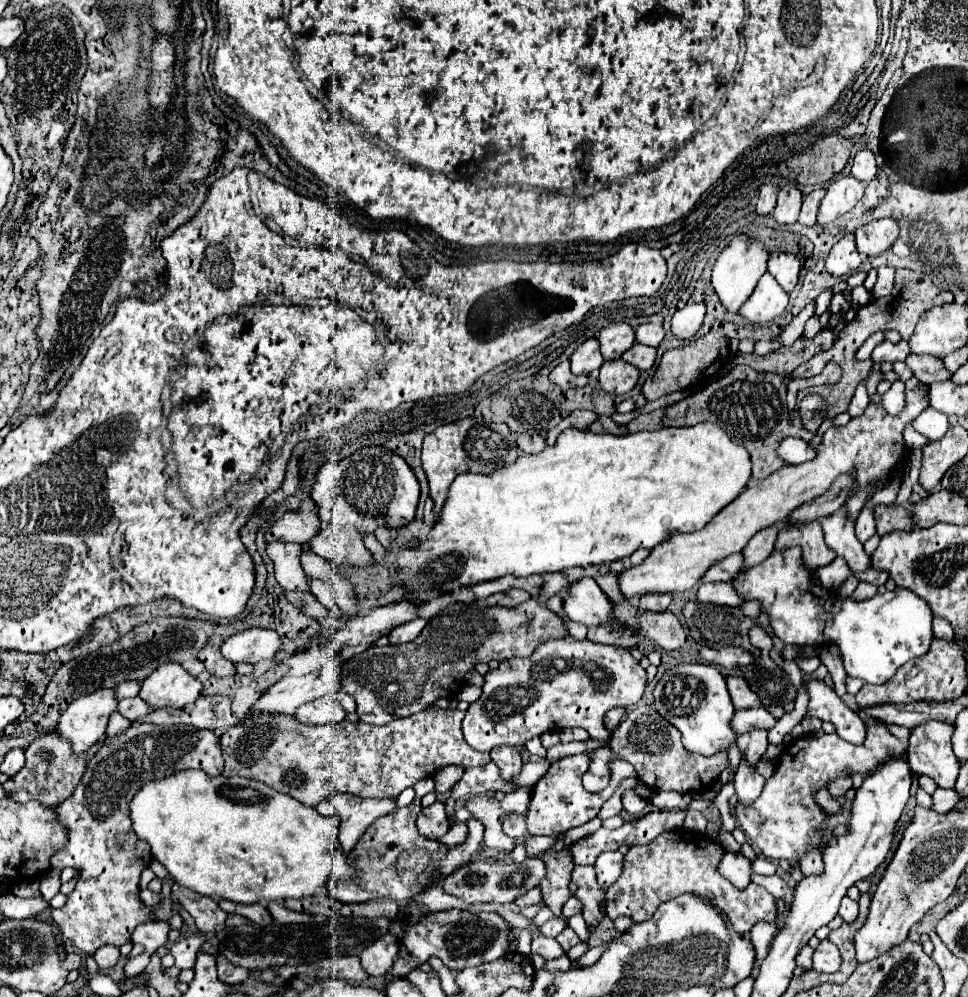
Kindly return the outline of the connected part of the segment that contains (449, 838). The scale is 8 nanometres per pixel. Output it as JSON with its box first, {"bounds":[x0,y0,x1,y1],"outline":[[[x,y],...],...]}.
{"bounds":[441,822,469,848],"outline":[[[457,822],[455,828],[451,828],[451,830],[441,838],[441,842],[443,842],[447,848],[451,848],[451,846],[455,846],[455,844],[461,844],[461,842],[467,838],[467,834],[469,834],[467,824],[465,824],[465,822]]]}

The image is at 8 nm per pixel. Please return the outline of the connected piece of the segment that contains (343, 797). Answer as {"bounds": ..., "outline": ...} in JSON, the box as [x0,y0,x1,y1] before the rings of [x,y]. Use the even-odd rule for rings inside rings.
{"bounds":[315,794,397,852],"outline":[[[335,794],[319,802],[315,810],[323,816],[339,816],[339,842],[345,852],[349,852],[357,840],[363,836],[369,824],[373,824],[379,816],[387,816],[397,810],[397,800],[365,800],[353,794]]]}

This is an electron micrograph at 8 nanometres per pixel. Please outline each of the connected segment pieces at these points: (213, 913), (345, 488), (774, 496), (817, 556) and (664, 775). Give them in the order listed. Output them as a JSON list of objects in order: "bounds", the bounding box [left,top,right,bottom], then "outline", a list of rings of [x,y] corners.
[{"bounds":[173,882,227,932],"outline":[[[177,882],[173,884],[173,898],[179,900],[179,904],[193,916],[201,932],[213,932],[227,918],[227,914],[219,908],[219,904],[213,898],[191,892]]]},{"bounds":[311,448,419,534],"outline":[[[361,448],[339,464],[325,464],[311,490],[319,506],[319,518],[331,528],[353,526],[359,534],[373,534],[377,528],[405,528],[415,520],[419,482],[399,456],[385,448]]]},{"bounds":[619,402,909,600],"outline":[[[869,402],[867,410],[851,418],[847,426],[831,426],[821,442],[815,446],[817,456],[809,462],[797,464],[797,466],[783,466],[781,470],[773,472],[769,478],[765,478],[757,486],[745,488],[731,504],[727,504],[705,528],[697,532],[671,532],[671,538],[663,540],[659,546],[651,550],[651,554],[637,566],[627,568],[619,574],[619,590],[621,594],[631,600],[635,596],[653,594],[653,592],[685,592],[691,590],[699,576],[715,562],[729,554],[741,552],[745,544],[763,528],[783,522],[795,508],[801,504],[807,504],[815,500],[817,496],[831,490],[835,478],[841,474],[853,478],[853,490],[851,494],[857,494],[859,490],[873,486],[881,482],[881,490],[887,488],[893,480],[893,476],[903,472],[903,464],[909,456],[909,446],[903,440],[905,420],[899,416],[887,414],[883,404]]]},{"bounds":[775,522,837,572],"outline":[[[811,522],[811,524],[803,524],[803,526],[783,526],[779,530],[775,550],[785,550],[791,546],[801,548],[803,566],[811,572],[821,566],[831,564],[837,558],[837,554],[825,544],[819,522]]]},{"bounds":[583,706,727,792],"outline":[[[637,706],[633,708],[623,722],[613,730],[611,738],[605,746],[589,750],[591,758],[589,770],[583,774],[583,784],[591,792],[599,792],[609,786],[611,768],[609,762],[619,758],[633,764],[639,778],[649,784],[655,792],[659,790],[677,790],[677,792],[701,792],[707,790],[719,774],[727,768],[727,752],[719,752],[715,756],[699,756],[691,754],[681,744],[681,732],[673,728],[653,706]]]}]

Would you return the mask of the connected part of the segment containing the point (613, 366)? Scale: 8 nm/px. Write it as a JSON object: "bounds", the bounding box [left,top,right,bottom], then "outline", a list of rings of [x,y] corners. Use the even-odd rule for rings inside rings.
{"bounds":[599,360,639,394],"outline":[[[623,360],[605,362],[599,370],[599,384],[607,394],[627,394],[637,384],[639,372],[637,368],[631,368],[631,364]]]}

